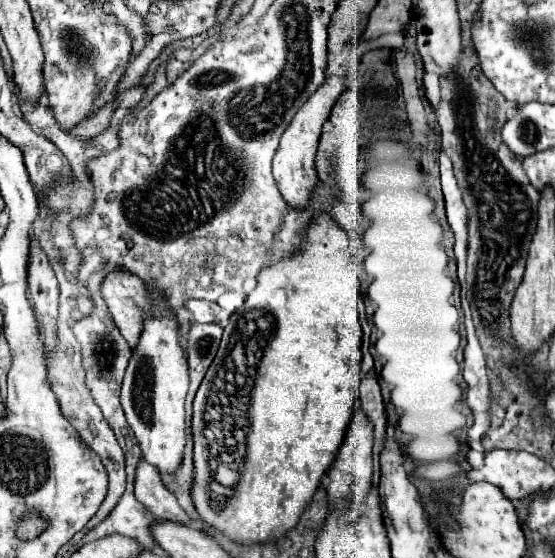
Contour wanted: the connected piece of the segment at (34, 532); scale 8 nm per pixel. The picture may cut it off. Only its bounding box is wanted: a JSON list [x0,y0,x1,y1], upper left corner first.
[16,513,46,539]

